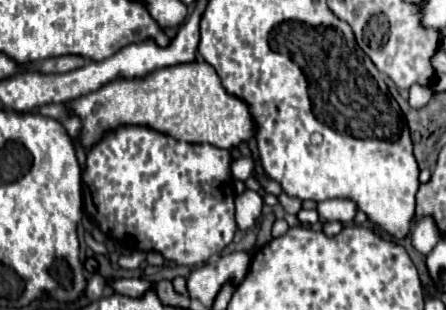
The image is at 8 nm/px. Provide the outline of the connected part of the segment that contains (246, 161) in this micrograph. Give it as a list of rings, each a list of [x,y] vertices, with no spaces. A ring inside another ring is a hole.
[[[250,157],[236,159],[236,161],[232,161],[230,171],[232,171],[232,175],[234,175],[236,179],[248,179],[248,177],[252,175],[252,171],[254,171],[254,161],[252,161]]]

